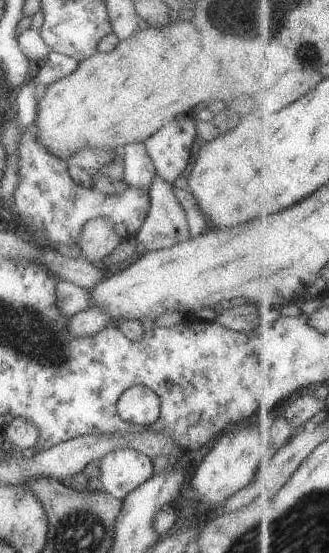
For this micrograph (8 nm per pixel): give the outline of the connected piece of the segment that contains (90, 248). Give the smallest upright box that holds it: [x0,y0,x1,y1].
[77,218,119,263]

